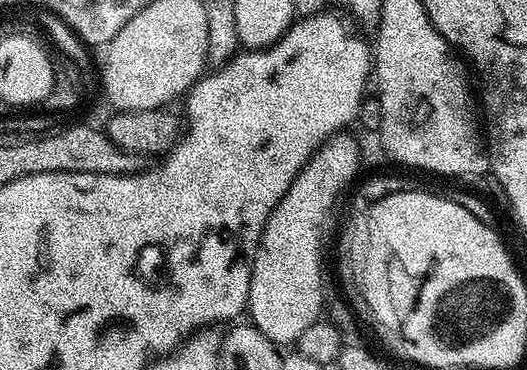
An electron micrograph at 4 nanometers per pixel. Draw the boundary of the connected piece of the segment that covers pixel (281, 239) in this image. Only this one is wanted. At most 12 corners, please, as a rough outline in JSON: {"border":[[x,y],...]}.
{"border":[[342,130],[261,231],[247,316],[275,345],[322,319],[321,227],[358,179]]}

